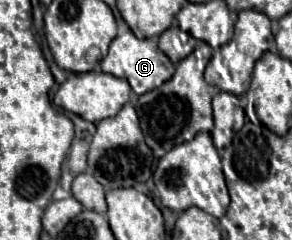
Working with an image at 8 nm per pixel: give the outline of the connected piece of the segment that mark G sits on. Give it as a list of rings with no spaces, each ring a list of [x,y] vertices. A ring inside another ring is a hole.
[[[126,31],[122,35],[118,35],[112,43],[110,43],[110,51],[108,55],[102,59],[102,71],[114,77],[122,77],[130,83],[132,91],[136,95],[144,95],[152,89],[156,89],[158,85],[162,85],[164,81],[168,81],[174,75],[174,65],[172,61],[158,49],[156,39],[138,39],[132,31]]]

